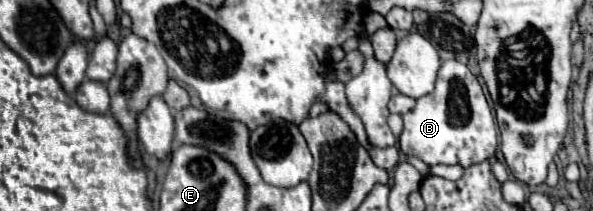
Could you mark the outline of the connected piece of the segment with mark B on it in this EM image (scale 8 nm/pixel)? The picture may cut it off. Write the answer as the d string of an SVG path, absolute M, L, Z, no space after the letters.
M447 60L441 64L435 90L417 100L415 108L403 116L403 132L399 136L401 152L417 156L425 164L447 164L469 168L493 156L497 150L497 122L485 100L479 80L471 70L457 62Z

